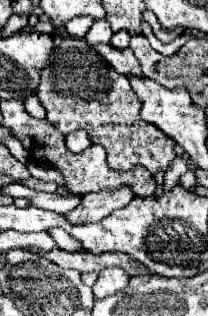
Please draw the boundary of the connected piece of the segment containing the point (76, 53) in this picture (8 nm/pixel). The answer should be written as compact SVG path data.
M68 37L58 51L54 51L54 61L42 69L38 99L48 111L46 119L64 135L74 129L86 129L92 143L100 143L106 149L110 169L130 171L134 165L142 165L156 175L158 171L168 171L170 163L176 159L176 143L156 125L150 125L138 117L138 99L134 97L130 83L116 69L112 69L112 65L102 61L86 39Z

